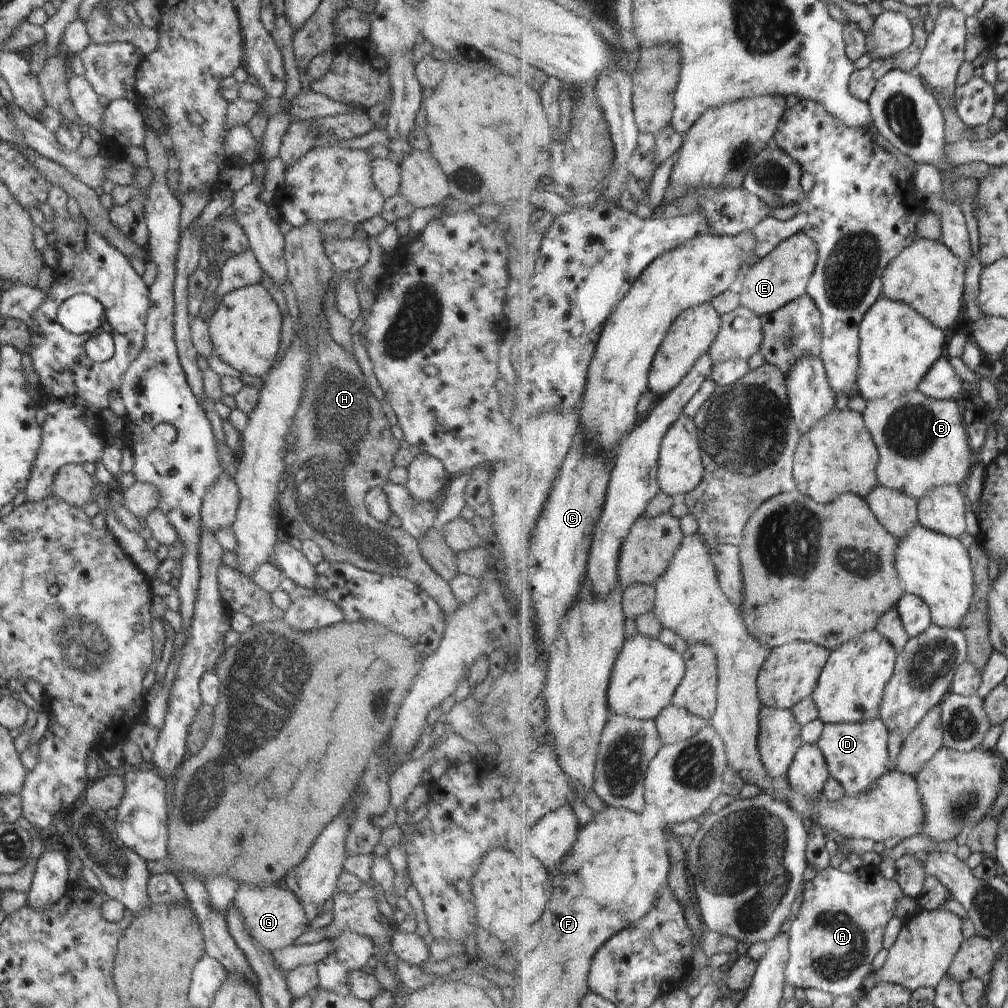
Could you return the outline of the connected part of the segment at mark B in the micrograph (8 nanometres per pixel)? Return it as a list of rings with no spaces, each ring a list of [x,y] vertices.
[[[916,391],[904,394],[897,399],[894,397],[876,398],[876,400],[868,402],[863,416],[880,450],[878,477],[882,486],[910,494],[918,501],[924,500],[924,496],[928,496],[932,492],[932,488],[940,488],[944,485],[965,488],[966,480],[975,465],[975,451],[972,448],[972,438],[963,418],[963,408],[958,406],[957,402],[936,400],[921,391]]]

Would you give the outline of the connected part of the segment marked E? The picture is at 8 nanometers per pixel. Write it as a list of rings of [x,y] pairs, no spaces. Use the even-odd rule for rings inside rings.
[[[802,232],[786,240],[776,251],[766,256],[744,275],[743,288],[739,292],[742,298],[741,306],[754,310],[761,318],[779,312],[808,293],[808,286],[818,268],[818,260],[820,260],[818,242],[810,234]]]

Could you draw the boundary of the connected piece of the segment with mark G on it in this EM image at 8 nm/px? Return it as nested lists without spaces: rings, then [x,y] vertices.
[[[242,884],[237,889],[234,905],[240,912],[248,936],[254,944],[272,953],[274,950],[290,947],[304,932],[308,932],[308,918],[298,898],[284,885],[250,886]]]

